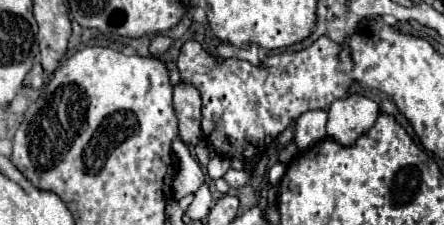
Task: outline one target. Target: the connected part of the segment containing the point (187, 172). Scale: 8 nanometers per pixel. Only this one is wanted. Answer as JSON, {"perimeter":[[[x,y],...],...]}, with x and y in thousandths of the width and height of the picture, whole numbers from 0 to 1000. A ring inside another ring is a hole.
{"perimeter":[[[403,618],[390,627],[390,716],[394,716],[394,804],[390,849],[399,884],[412,884],[426,858],[439,858],[457,822],[457,760],[439,742],[421,644]]]}

